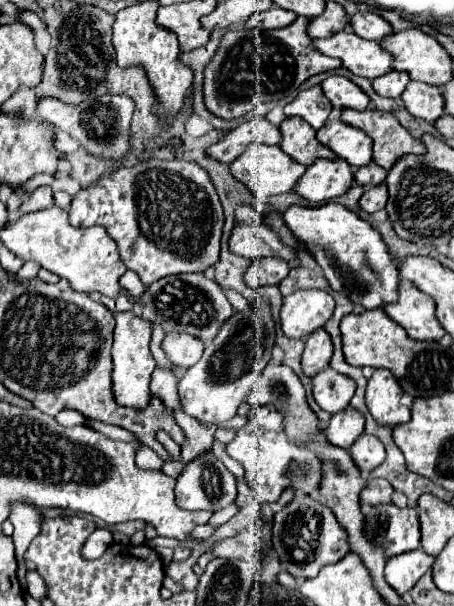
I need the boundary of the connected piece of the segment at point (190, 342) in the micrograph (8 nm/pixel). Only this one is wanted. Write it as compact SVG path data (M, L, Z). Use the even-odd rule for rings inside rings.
M167 332L161 342L161 348L175 368L193 366L203 354L203 342L183 332Z

